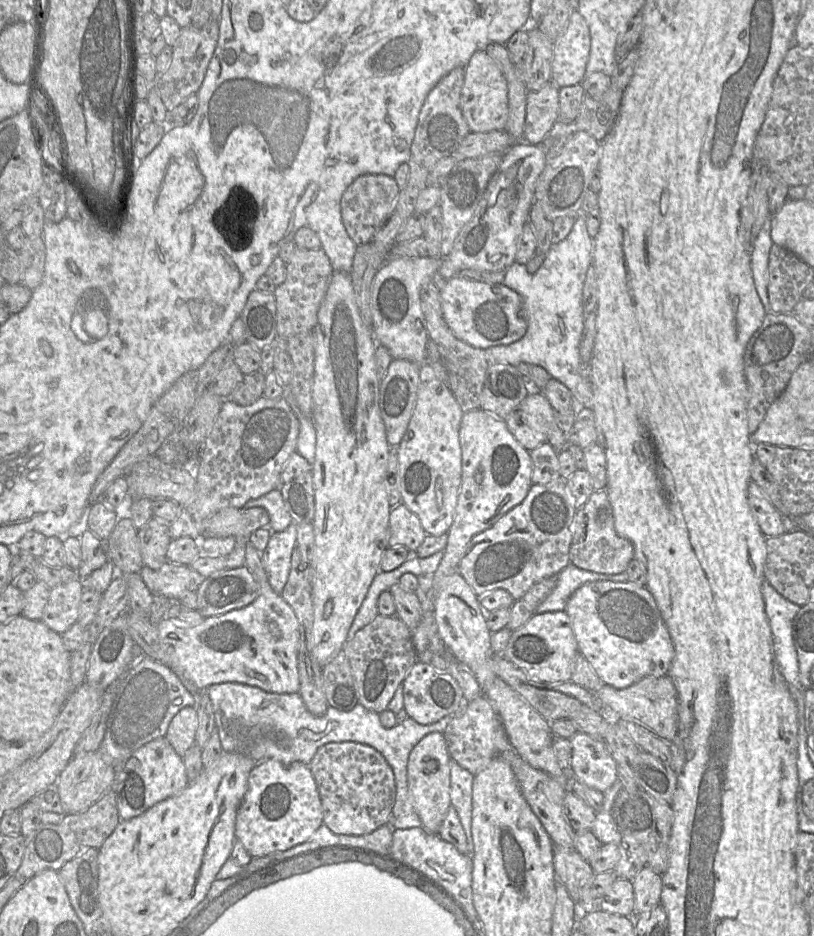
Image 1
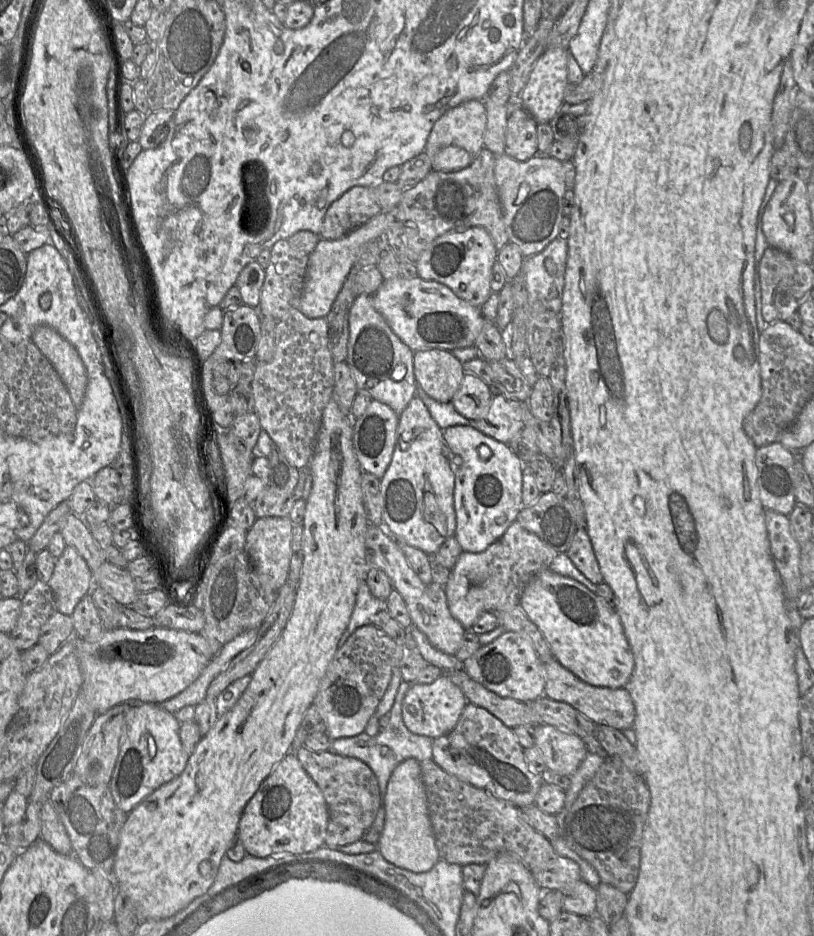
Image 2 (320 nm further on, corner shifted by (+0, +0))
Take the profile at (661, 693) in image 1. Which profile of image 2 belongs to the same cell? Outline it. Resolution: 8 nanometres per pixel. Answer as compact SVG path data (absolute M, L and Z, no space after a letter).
M556 659L545 663L546 685L544 695L550 699L570 704L597 725L619 730L632 728L636 716L635 705L629 691L623 688L598 687L578 678Z

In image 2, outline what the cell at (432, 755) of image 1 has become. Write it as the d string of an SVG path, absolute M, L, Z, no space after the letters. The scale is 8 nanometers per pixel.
M409 758L399 763L388 781L385 799L385 823L377 850L397 867L423 873L439 861L434 832L429 817L428 802L422 781L420 762Z

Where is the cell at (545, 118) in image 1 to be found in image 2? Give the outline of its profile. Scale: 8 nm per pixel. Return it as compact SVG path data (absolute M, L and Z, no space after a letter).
M520 105L508 118L505 154L518 161L527 161L538 153L537 122Z

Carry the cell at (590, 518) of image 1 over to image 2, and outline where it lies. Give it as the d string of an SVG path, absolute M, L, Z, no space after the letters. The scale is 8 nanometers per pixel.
M585 527L577 529L566 554L591 582L598 585L604 582L598 560Z

